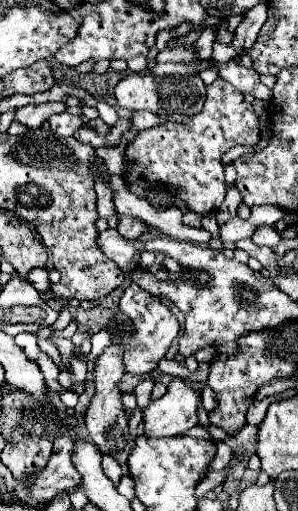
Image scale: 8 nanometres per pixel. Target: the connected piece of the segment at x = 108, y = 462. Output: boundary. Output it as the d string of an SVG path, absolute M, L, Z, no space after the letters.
M111 455L107 457L103 457L103 471L105 471L105 475L109 475L109 479L113 479L113 483L117 485L119 483L119 479L121 479L121 475L123 475L123 471L121 471L121 465L117 463L117 459L113 459Z

